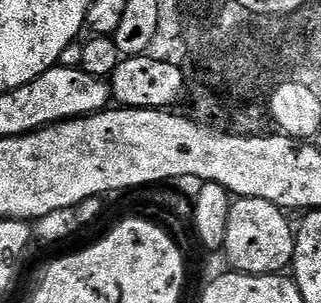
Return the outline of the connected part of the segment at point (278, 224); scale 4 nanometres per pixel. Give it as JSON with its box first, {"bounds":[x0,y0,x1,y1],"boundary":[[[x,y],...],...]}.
{"bounds":[224,198,295,275],"boundary":[[[235,198],[228,213],[228,233],[224,256],[235,272],[243,275],[277,275],[294,262],[295,228],[286,220],[287,212],[263,199]]]}

